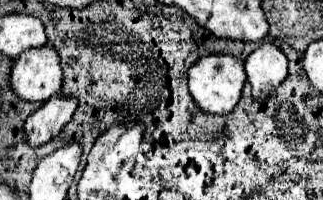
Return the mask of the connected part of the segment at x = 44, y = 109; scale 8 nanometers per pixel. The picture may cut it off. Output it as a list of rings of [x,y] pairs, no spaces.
[[[55,95],[47,103],[43,103],[35,113],[31,113],[25,121],[25,137],[31,147],[41,147],[53,137],[57,137],[63,127],[71,121],[79,99]]]

